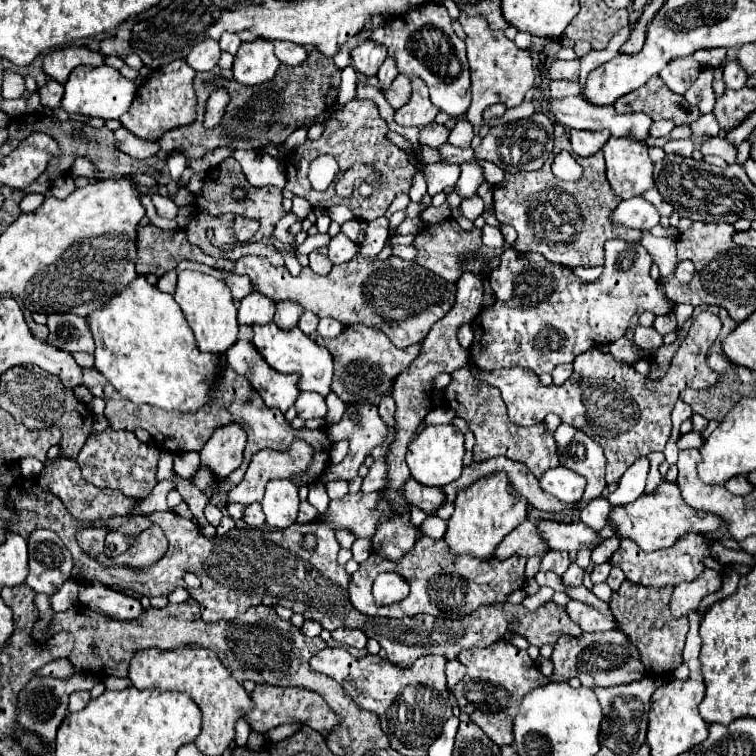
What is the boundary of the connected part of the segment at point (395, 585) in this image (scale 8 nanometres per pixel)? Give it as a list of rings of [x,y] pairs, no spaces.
[[[389,575],[389,577],[377,577],[373,581],[373,597],[377,607],[385,607],[385,605],[393,605],[395,597],[405,593],[407,583],[401,583],[399,575]]]

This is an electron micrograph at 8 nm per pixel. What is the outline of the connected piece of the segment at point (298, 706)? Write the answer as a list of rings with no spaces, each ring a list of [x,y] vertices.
[[[261,683],[253,689],[251,699],[255,703],[255,707],[245,715],[247,723],[251,725],[253,731],[259,733],[267,733],[283,723],[305,723],[311,729],[319,731],[321,735],[325,735],[331,727],[335,727],[341,719],[329,709],[329,705],[325,703],[323,697],[319,697],[317,693],[309,691],[309,689],[297,689],[297,687],[277,687],[277,685],[267,685]]]

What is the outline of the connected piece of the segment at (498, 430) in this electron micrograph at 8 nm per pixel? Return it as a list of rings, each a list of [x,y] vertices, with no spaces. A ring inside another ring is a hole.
[[[469,367],[453,371],[453,381],[449,387],[445,387],[445,405],[455,409],[457,415],[465,419],[471,431],[475,433],[475,447],[473,447],[475,461],[481,463],[491,457],[505,455],[513,461],[527,465],[535,477],[541,477],[547,469],[559,465],[555,437],[551,431],[547,431],[545,423],[537,423],[533,427],[515,425],[507,415],[507,407],[501,399],[501,393],[495,387],[475,379]]]

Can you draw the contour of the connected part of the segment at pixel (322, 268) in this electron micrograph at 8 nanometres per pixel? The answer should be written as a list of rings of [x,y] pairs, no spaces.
[[[321,247],[309,253],[309,267],[319,275],[327,275],[331,271],[333,263],[329,261],[327,247]]]

